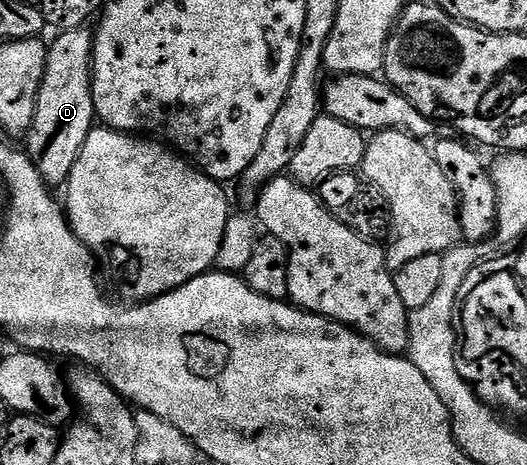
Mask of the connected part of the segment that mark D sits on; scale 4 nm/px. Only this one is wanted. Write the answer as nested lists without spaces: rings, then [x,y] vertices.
[[[89,27],[58,32],[55,40],[49,41],[46,49],[46,69],[44,82],[40,86],[40,94],[36,98],[36,110],[32,118],[32,126],[24,137],[28,155],[38,167],[38,173],[47,186],[65,185],[72,174],[72,166],[76,166],[76,158],[80,158],[80,150],[88,138],[88,134],[96,127],[94,114],[94,32]]]

